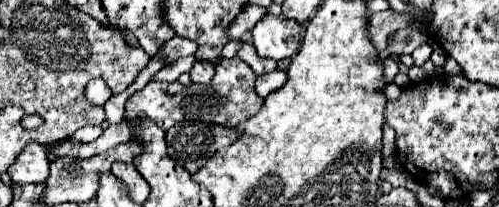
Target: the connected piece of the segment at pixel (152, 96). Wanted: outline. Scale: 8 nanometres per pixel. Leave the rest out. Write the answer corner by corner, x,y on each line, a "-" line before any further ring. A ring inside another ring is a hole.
235,55
231,59
217,63
215,77
211,79
209,85
193,83
193,85
185,87
179,81
175,81
175,83
155,83
155,81
147,83
147,87
143,87
141,91
137,91
129,97
129,101
125,105
125,115
133,127
135,127
135,123
139,123
139,117
147,117
165,131
183,119
235,127
235,125
247,121
249,117
253,117
263,105
263,99
257,97
253,83
255,83
253,69
243,59
239,59

